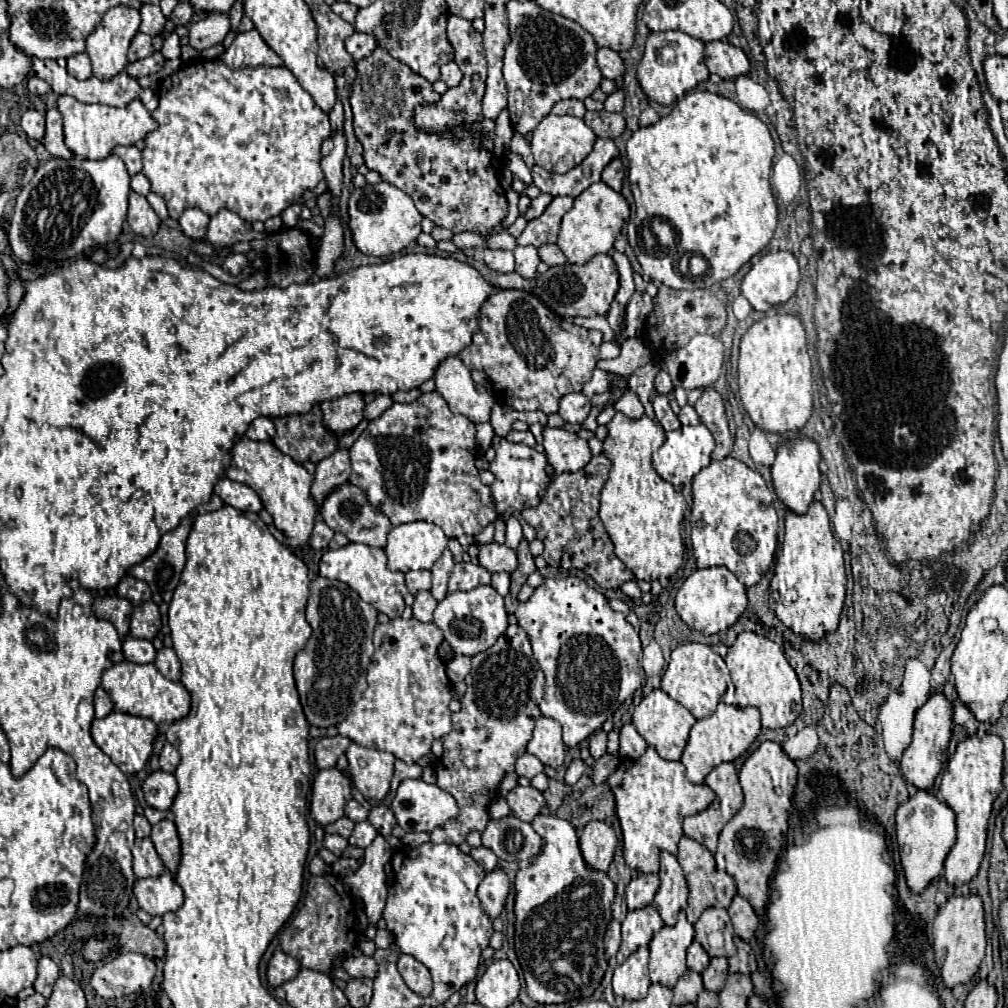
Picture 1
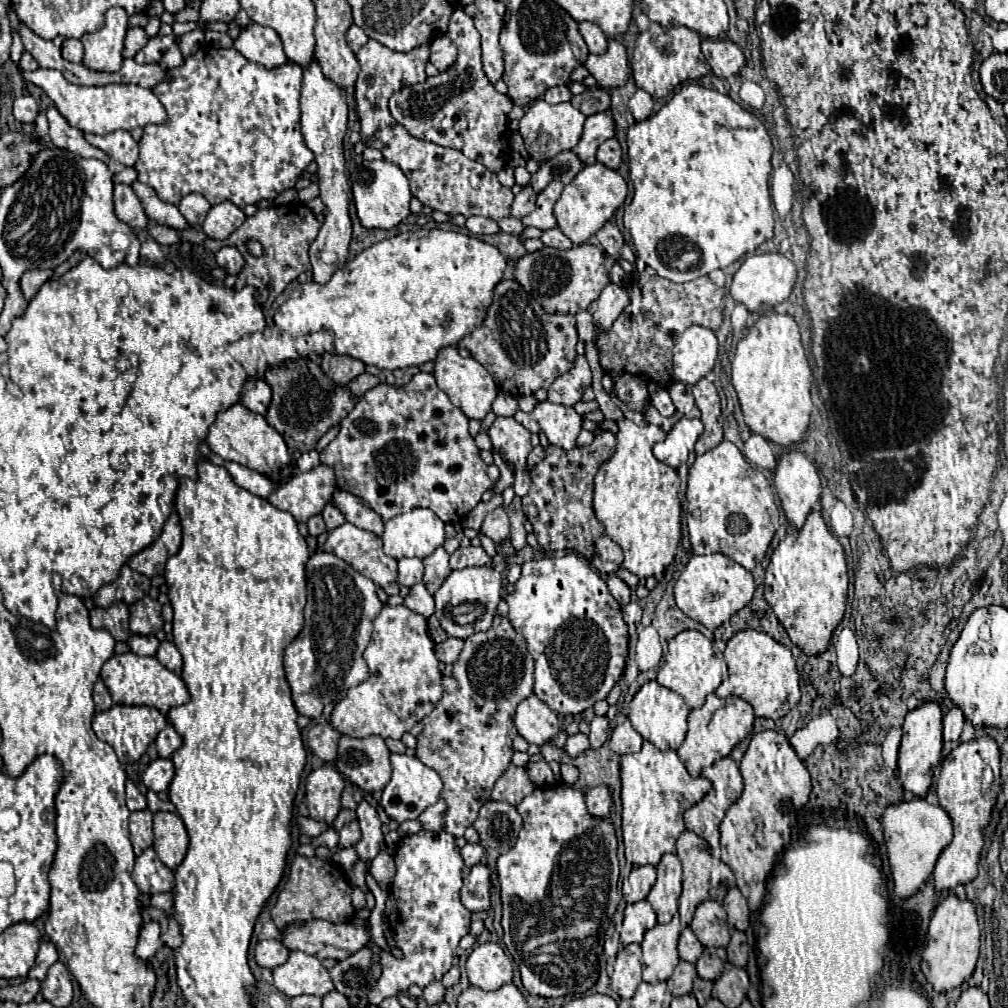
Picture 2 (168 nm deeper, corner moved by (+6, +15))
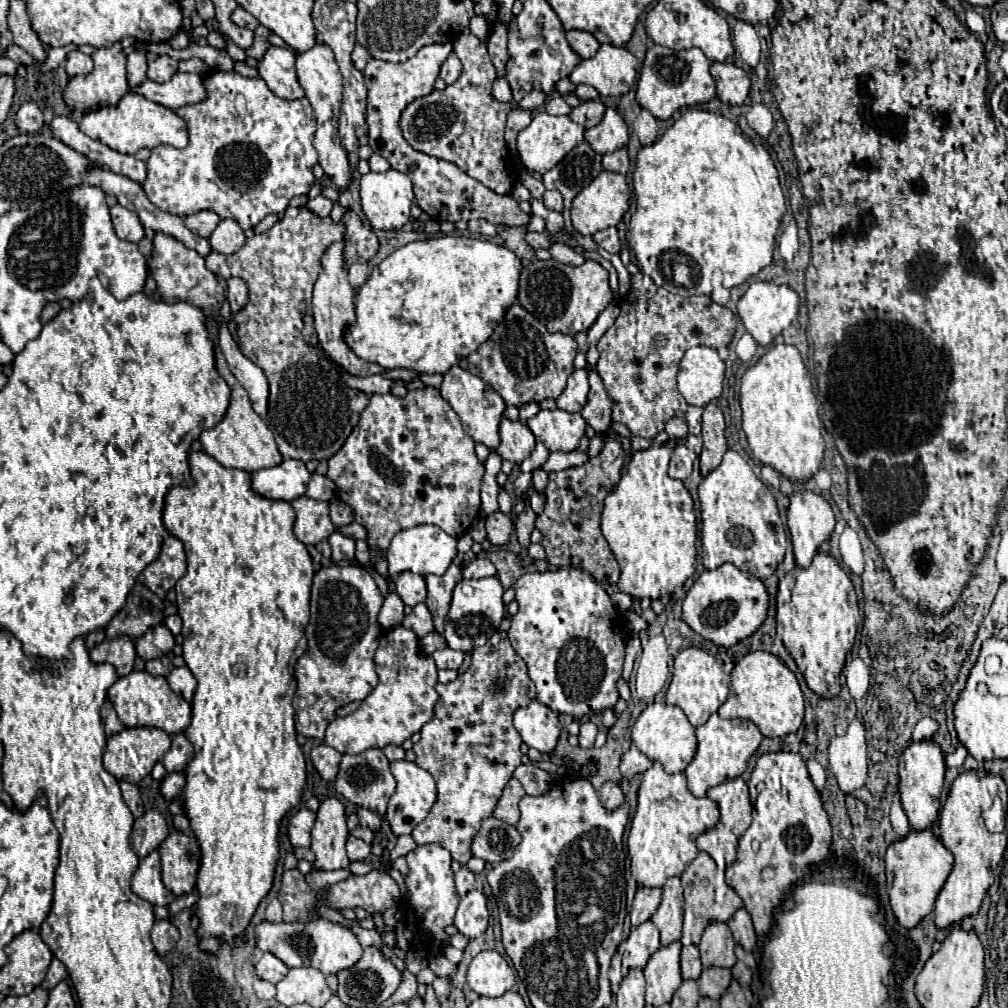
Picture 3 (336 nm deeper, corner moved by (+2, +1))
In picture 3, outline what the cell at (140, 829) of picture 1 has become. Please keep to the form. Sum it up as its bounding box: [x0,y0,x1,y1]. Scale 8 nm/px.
[119,782,143,818]

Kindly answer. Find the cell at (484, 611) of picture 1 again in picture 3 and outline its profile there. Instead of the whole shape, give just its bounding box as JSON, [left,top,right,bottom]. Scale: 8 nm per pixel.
[445,576,505,652]

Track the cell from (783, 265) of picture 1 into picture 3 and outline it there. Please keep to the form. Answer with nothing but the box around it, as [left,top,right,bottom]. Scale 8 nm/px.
[737,282,799,346]

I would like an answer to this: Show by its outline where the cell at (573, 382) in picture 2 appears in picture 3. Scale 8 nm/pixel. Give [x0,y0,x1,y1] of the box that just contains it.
[557,370,589,412]

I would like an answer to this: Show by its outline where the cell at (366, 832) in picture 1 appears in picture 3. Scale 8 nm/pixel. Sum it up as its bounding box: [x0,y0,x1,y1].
[347,836,371,862]

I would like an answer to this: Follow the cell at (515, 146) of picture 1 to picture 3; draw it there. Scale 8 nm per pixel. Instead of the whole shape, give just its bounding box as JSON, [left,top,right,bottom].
[521,90,547,110]

